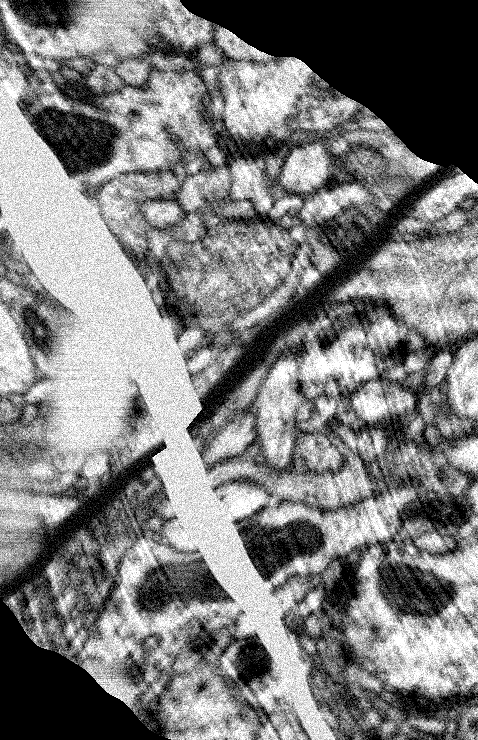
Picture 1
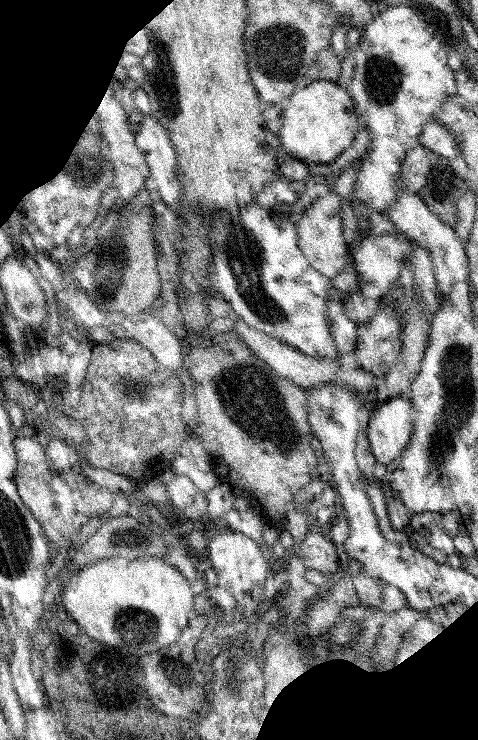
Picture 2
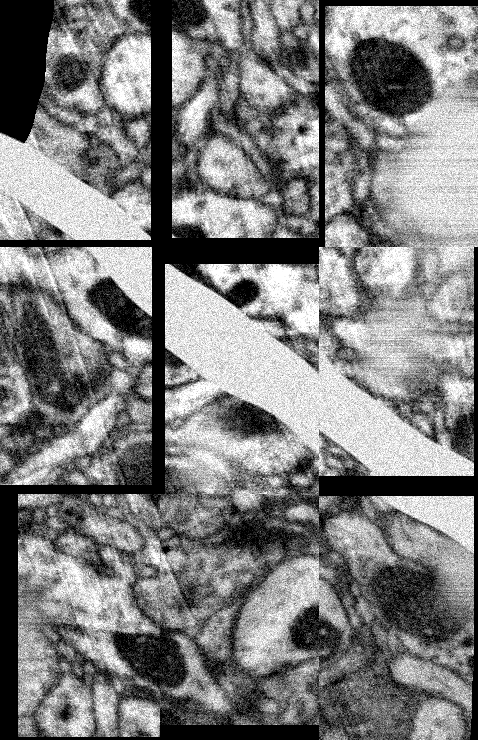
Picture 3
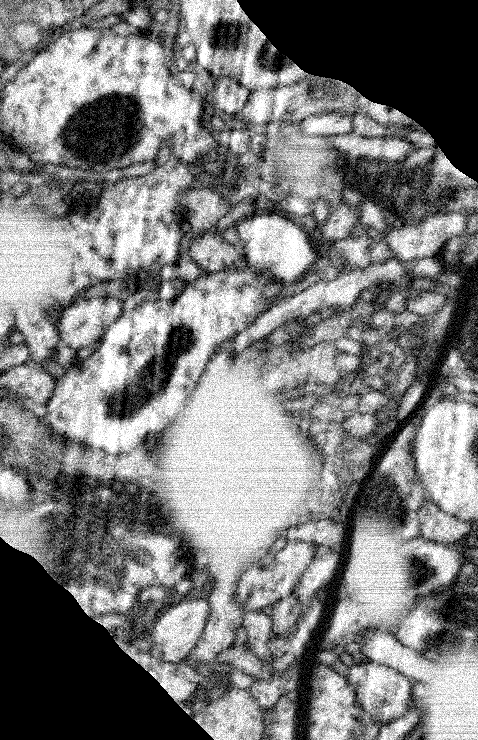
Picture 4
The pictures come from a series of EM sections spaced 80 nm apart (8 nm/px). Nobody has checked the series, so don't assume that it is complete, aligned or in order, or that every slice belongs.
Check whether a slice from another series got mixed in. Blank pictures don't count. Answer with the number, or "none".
none

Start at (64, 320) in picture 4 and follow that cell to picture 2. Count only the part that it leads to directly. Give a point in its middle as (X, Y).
(319, 235)

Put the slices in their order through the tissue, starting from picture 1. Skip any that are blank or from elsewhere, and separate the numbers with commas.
1, 2, 3, 4

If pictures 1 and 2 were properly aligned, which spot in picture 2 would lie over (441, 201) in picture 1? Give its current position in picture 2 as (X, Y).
(132, 157)

